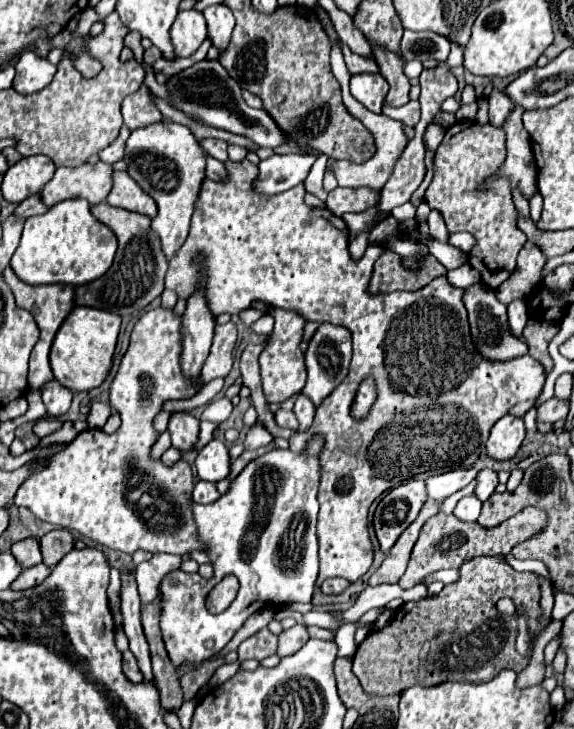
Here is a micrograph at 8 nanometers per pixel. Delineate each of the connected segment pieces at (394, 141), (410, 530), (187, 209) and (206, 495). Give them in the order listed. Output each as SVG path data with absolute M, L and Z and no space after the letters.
M320 6L316 8L316 14L318 14L318 20L320 20L324 32L328 32L328 38L332 40L332 52L330 52L332 74L334 74L334 78L340 82L344 106L348 108L348 112L350 112L352 116L356 116L356 118L372 132L372 136L374 136L374 140L376 140L376 152L374 152L374 156L372 156L370 160L366 160L364 164L354 164L354 162L348 162L348 160L342 160L342 162L340 162L340 160L332 160L332 158L330 158L330 160L328 160L328 168L334 172L334 176L336 176L336 180L338 180L338 186L350 186L350 188L362 188L362 186L366 186L366 188L372 188L372 190L380 192L380 190L384 188L384 184L390 180L390 176L392 176L392 172L394 172L394 166L396 166L396 162L400 160L400 156L402 156L402 152L404 152L404 148L406 148L406 144L408 144L408 136L404 134L400 122L396 122L396 120L392 120L392 118L388 118L388 116L384 116L384 114L368 112L368 108L364 108L364 106L350 94L350 90L348 90L348 80L350 80L352 74L346 70L344 58L342 58L342 48L340 48L340 42L338 42L340 38L336 36L336 30L332 28L332 22L328 20L328 14L326 14Z
M426 502L424 508L420 510L420 516L402 532L400 540L386 554L380 568L370 576L370 580L368 580L370 586L382 584L382 582L392 584L392 582L398 582L402 578L402 574L406 570L406 564L408 564L408 558L410 558L410 552L412 552L412 546L418 540L418 532L422 528L422 524L434 514L438 514L438 504L436 502Z
M156 122L130 134L126 140L124 164L136 184L158 204L158 216L152 218L152 230L160 236L166 260L172 260L188 236L194 200L204 178L204 150L190 128L176 122Z
M198 482L194 486L194 492L192 492L192 498L198 502L198 504L210 504L212 500L218 500L218 490L212 482Z

